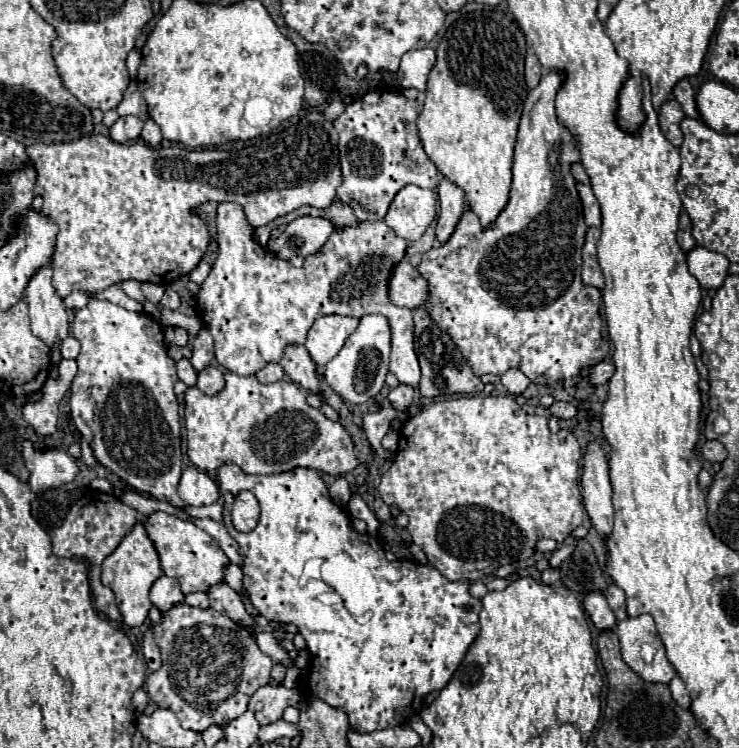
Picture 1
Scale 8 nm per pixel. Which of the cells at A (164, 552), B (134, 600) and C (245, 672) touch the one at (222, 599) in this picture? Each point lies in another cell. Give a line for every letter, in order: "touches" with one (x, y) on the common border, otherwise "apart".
A: touches (213, 584)
B: apart
C: touches (226, 616)

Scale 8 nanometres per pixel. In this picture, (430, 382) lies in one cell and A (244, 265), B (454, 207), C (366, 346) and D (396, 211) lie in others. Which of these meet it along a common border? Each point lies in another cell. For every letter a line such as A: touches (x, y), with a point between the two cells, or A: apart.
A: touches (415, 350)
B: apart
C: apart
D: apart

